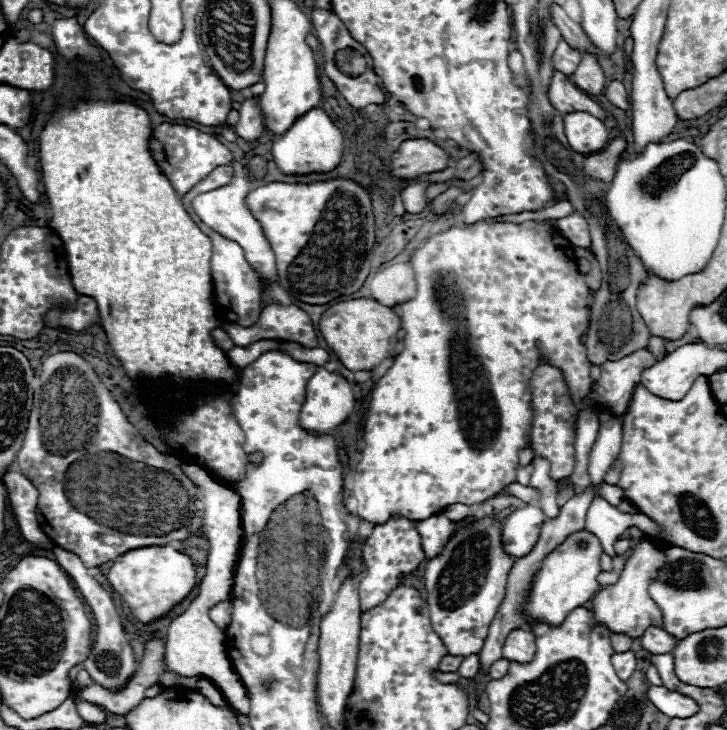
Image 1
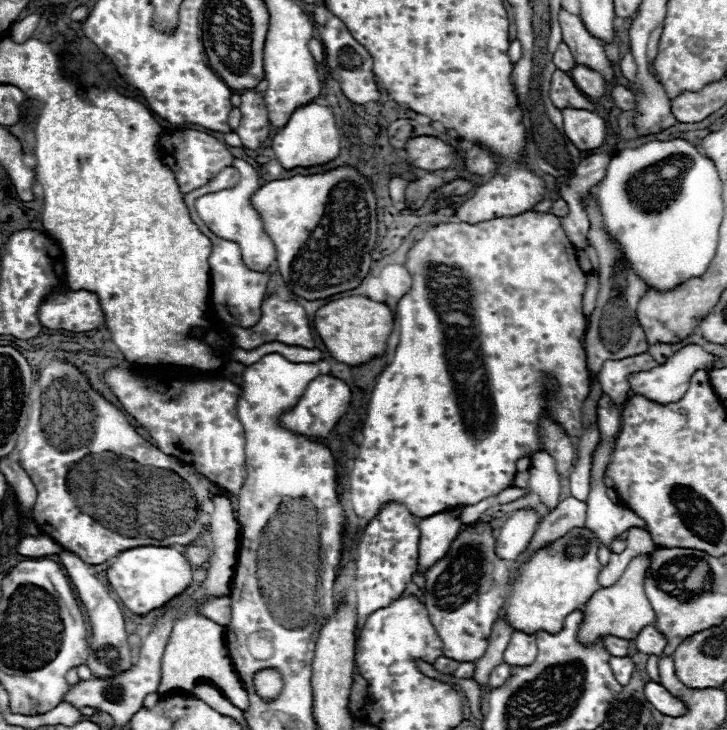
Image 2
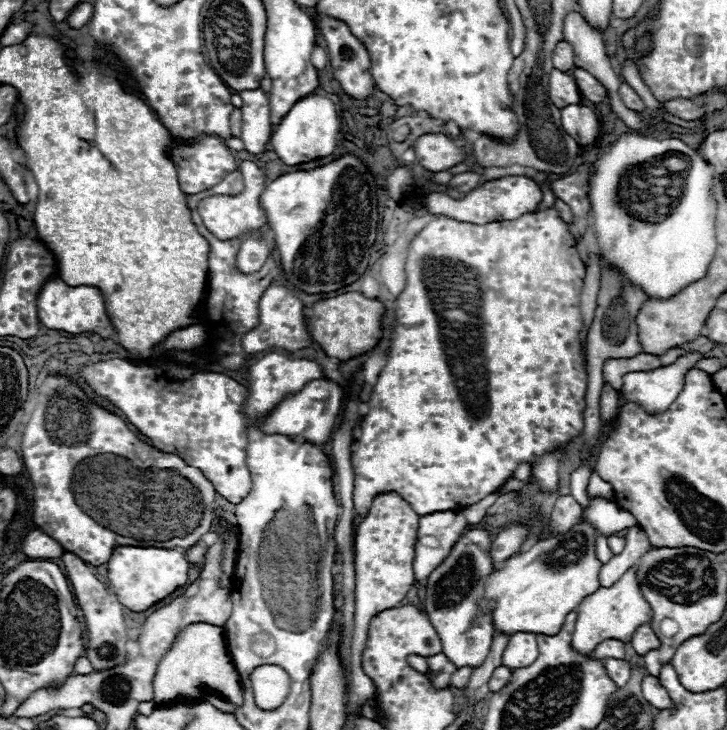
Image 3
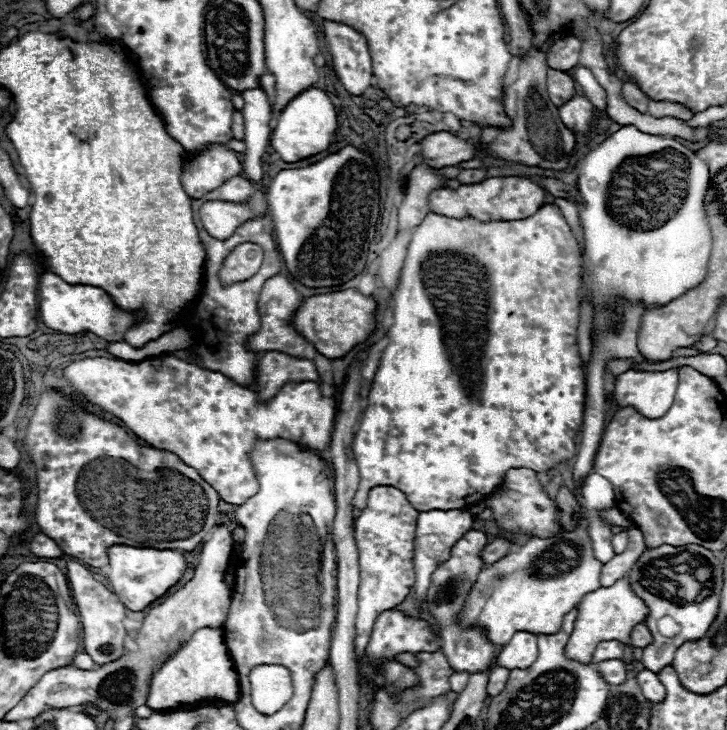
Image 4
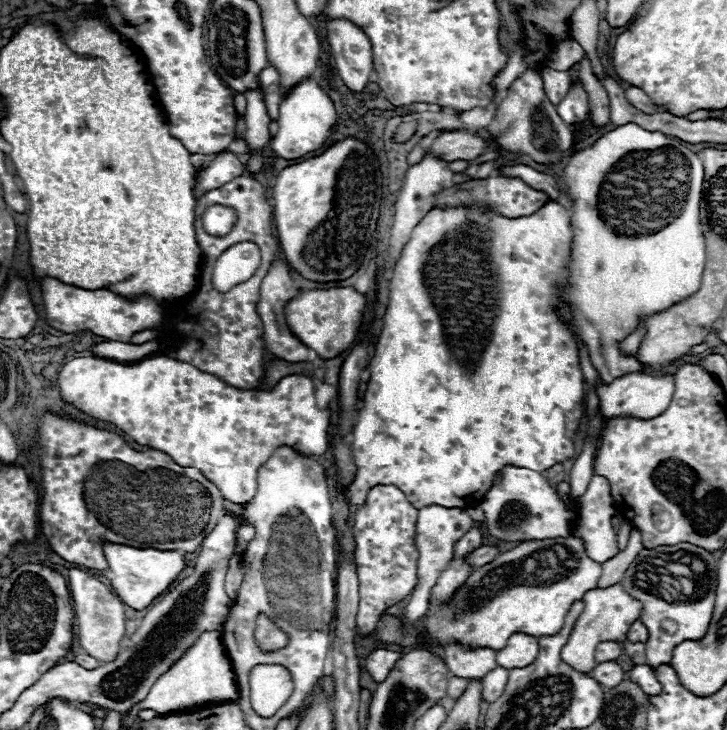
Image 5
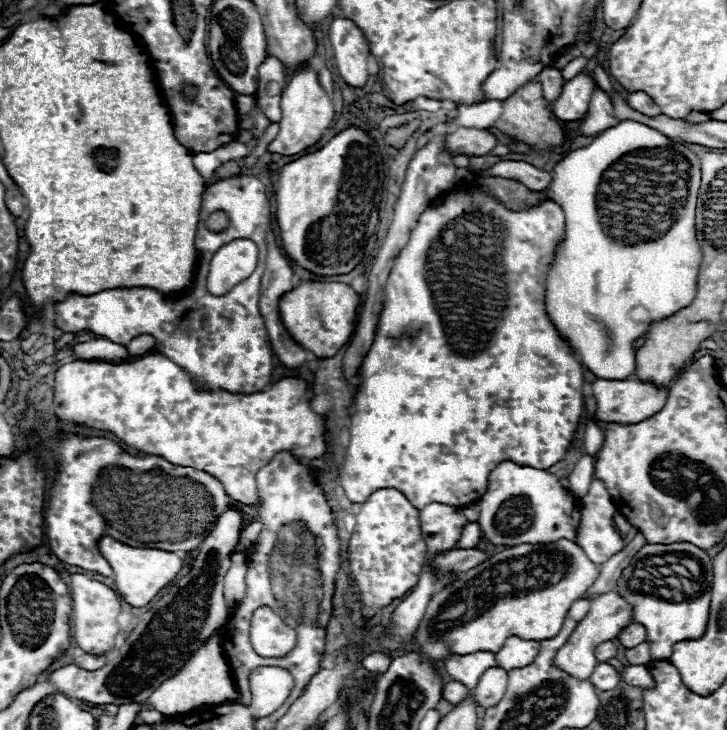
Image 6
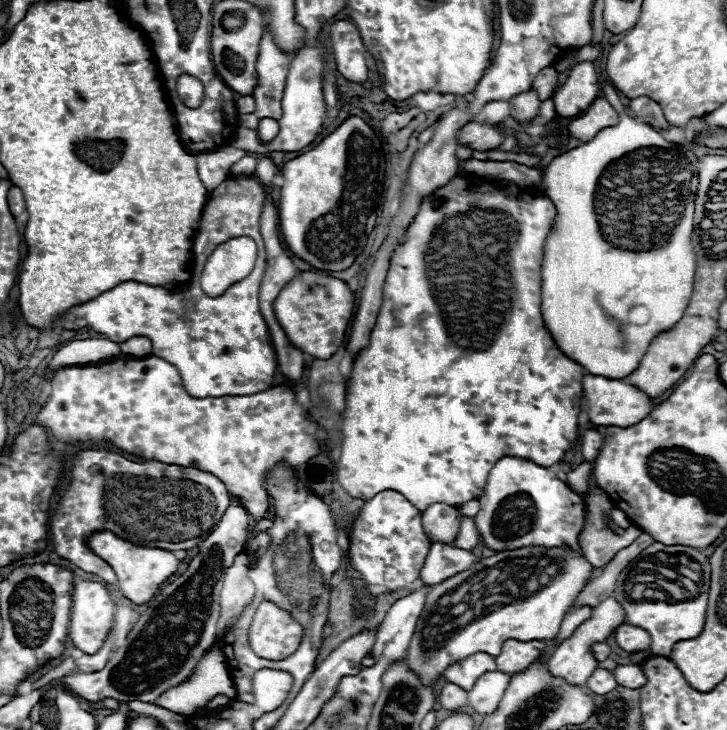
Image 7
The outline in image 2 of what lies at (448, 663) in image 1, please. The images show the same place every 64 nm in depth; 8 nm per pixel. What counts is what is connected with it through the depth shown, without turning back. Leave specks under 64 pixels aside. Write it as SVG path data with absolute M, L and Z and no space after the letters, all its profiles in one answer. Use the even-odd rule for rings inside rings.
M440 656L432 662L434 670L438 670L440 674L454 674L454 670L458 668L458 662L454 662L452 658L446 658L446 656Z

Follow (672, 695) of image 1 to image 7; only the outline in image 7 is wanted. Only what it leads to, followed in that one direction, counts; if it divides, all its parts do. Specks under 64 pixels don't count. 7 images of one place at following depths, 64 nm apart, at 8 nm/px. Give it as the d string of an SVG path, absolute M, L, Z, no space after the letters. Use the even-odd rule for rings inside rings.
M626 664L626 666L616 666L612 670L614 678L618 684L624 684L626 688L640 688L646 684L646 676L642 674L640 666L638 664Z

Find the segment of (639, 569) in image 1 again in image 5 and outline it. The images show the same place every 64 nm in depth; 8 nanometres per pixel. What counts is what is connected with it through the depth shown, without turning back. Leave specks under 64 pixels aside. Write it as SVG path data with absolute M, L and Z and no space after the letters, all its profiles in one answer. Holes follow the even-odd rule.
M620 584L604 588L604 590L594 588L594 590L586 592L582 600L586 602L586 608L580 614L580 618L576 620L574 630L572 630L566 646L560 652L560 658L566 664L572 664L572 668L576 668L576 672L590 674L592 668L596 666L594 650L596 650L598 642L604 642L604 640L622 640L622 642L626 642L626 632L632 626L632 622L638 620L638 616L642 612L642 604L638 600L630 598Z

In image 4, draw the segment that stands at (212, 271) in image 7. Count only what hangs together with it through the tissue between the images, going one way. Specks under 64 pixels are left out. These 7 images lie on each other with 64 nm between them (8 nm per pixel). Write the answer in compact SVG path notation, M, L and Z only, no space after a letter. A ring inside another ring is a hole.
M244 242L238 244L232 250L232 254L226 256L218 272L218 278L222 286L228 286L232 282L240 282L254 276L260 266L262 266L262 248L254 242Z

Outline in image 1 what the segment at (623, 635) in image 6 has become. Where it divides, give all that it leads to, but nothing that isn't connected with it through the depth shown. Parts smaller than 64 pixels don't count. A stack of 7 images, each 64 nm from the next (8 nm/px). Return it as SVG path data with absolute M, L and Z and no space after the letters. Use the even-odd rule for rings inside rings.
M658 626L646 628L646 632L640 636L640 644L642 644L642 648L648 650L650 654L652 654L652 652L670 652L670 650L676 646L674 638L672 638L666 630L662 630L662 628L658 628Z

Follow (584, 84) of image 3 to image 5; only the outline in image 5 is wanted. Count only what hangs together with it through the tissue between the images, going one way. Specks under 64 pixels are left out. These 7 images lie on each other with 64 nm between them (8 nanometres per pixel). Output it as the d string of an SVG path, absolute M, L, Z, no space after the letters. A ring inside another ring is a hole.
M585 56L580 60L580 70L578 70L578 78L584 84L584 90L590 96L590 120L592 126L596 128L604 128L610 122L610 100L608 94L602 86L602 82L592 74L590 70L590 59Z

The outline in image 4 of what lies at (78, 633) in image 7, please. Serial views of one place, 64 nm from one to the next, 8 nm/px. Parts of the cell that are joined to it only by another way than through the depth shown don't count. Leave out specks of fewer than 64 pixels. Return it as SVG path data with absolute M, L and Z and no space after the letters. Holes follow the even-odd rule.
M70 560L66 564L66 578L70 582L70 590L72 590L72 598L74 604L78 608L80 614L80 622L82 622L82 644L84 644L84 652L96 662L96 664L106 664L106 662L114 662L124 654L124 636L126 636L126 628L124 628L124 610L126 606L118 600L118 596L114 592L110 592L104 584L100 584L98 580L94 580L92 572L88 572L80 562Z

